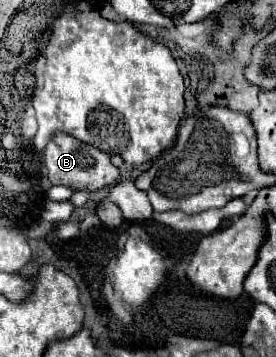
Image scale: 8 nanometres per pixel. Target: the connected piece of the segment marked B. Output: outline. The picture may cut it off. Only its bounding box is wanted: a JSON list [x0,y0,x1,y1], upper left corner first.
[44,134,120,192]

